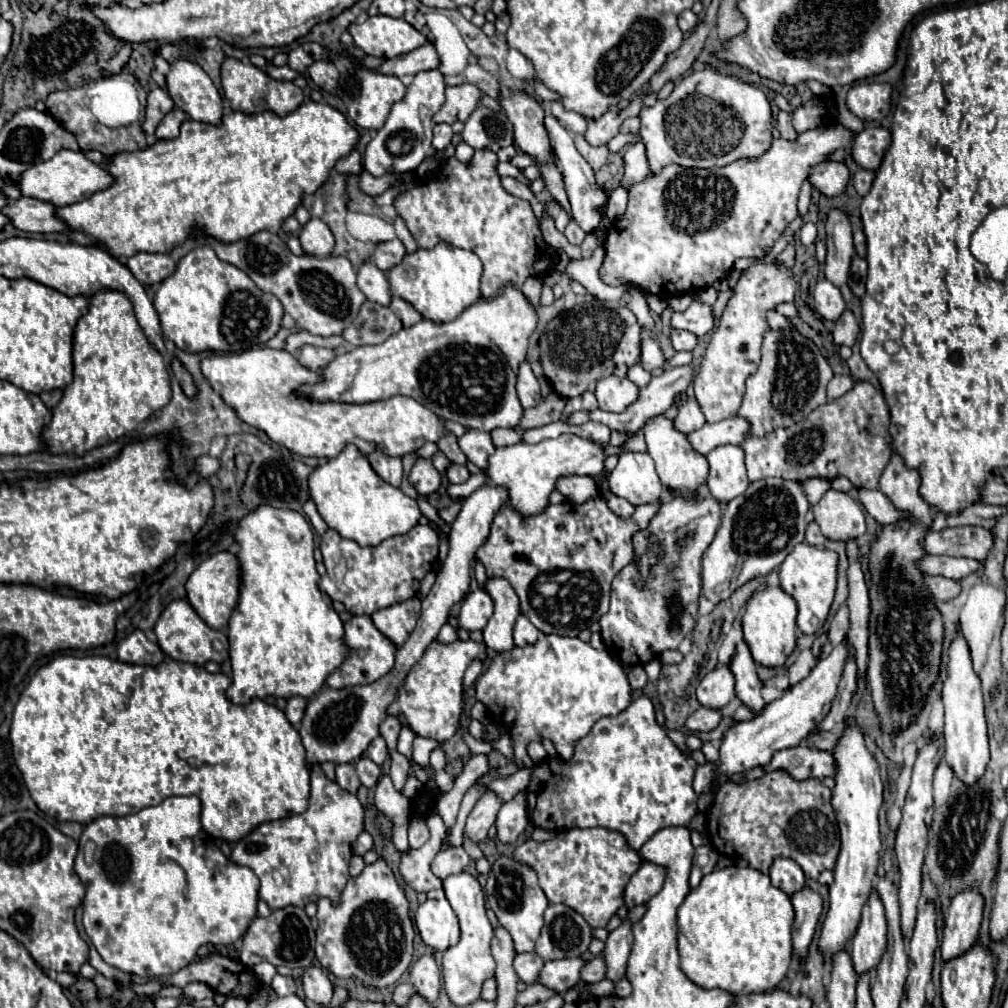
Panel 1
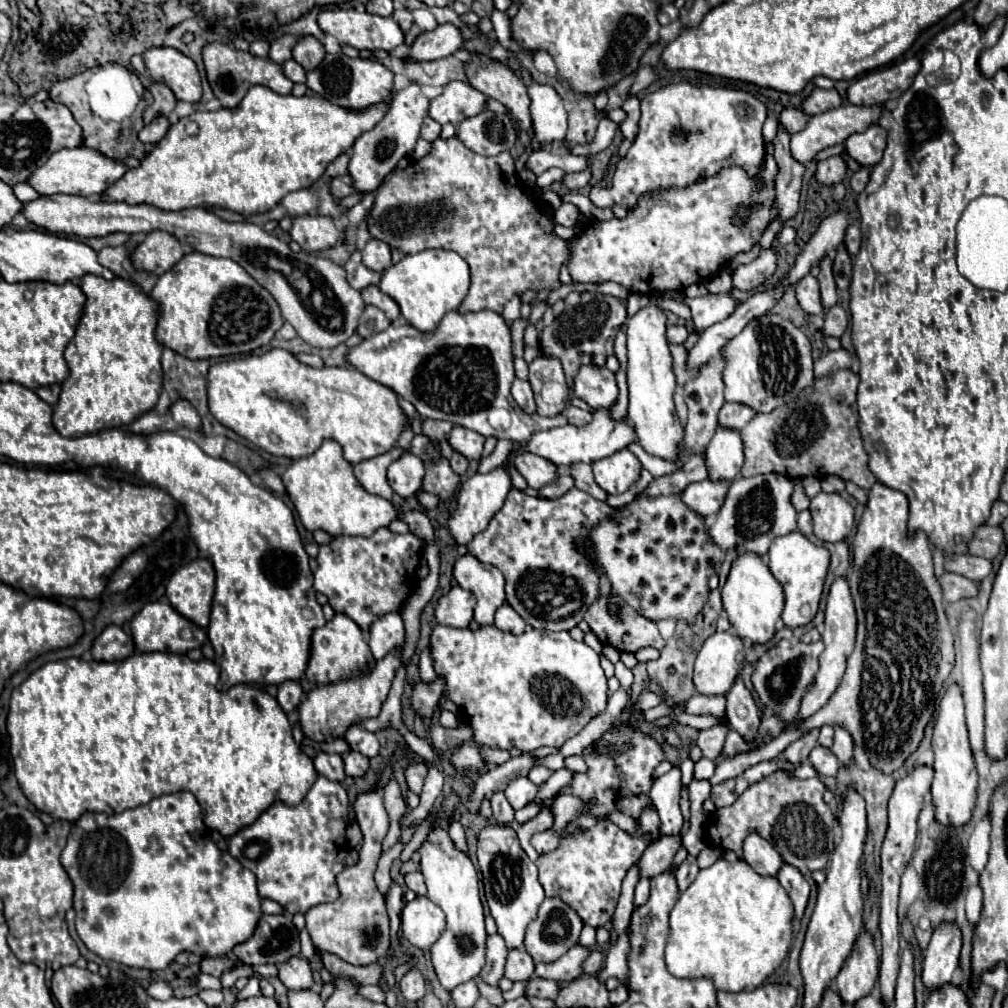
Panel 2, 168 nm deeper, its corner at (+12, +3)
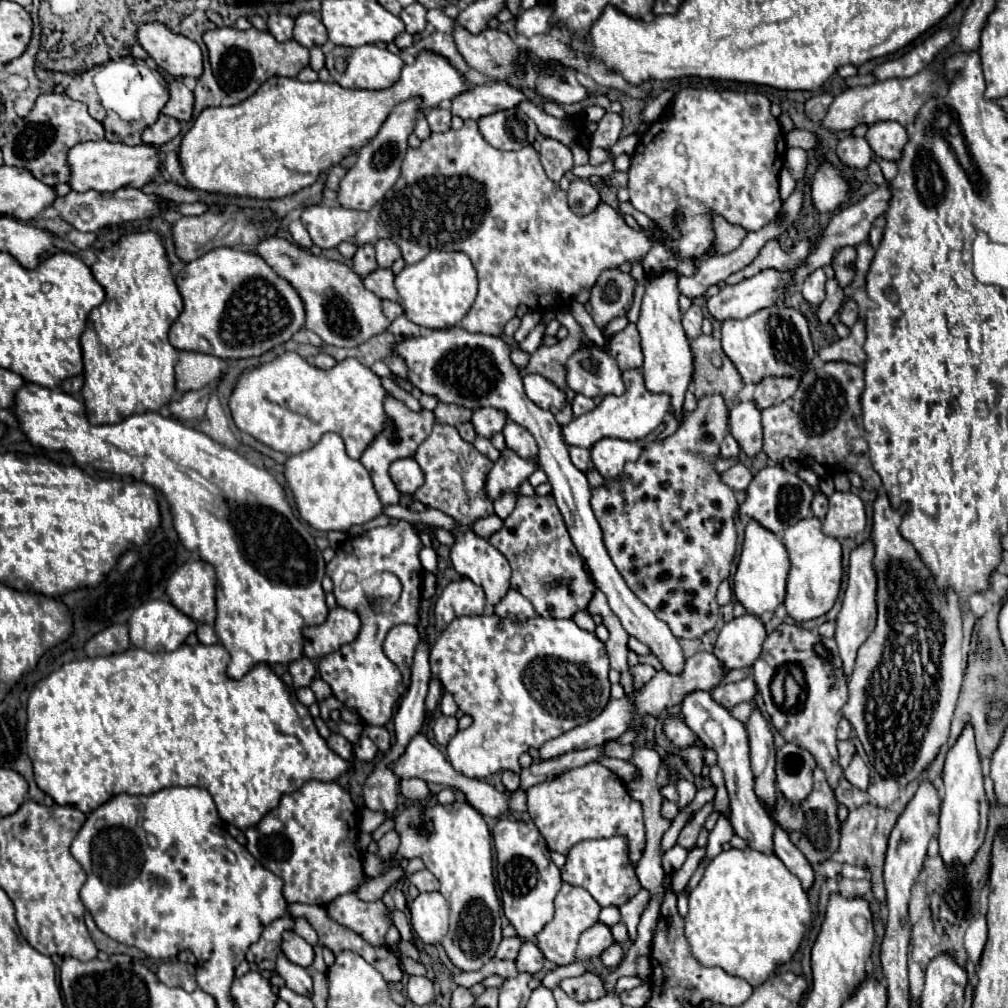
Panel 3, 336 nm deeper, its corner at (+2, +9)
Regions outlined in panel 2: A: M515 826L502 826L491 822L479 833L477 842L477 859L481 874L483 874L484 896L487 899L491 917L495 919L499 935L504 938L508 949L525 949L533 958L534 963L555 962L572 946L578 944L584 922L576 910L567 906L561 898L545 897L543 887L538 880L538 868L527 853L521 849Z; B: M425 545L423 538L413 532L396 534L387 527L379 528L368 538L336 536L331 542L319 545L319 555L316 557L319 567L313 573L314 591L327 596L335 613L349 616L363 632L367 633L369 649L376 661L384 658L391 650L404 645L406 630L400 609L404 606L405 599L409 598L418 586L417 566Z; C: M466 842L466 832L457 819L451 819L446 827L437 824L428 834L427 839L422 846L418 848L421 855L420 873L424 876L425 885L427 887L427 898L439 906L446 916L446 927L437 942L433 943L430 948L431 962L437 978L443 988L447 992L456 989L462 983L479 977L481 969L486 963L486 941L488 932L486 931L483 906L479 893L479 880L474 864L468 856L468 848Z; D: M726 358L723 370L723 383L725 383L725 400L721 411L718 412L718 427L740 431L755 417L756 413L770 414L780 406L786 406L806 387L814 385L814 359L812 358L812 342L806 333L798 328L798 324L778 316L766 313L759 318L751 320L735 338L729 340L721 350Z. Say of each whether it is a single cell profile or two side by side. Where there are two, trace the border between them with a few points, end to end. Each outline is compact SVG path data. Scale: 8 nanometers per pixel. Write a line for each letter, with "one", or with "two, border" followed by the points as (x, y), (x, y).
A: two, border (545, 897), (538, 906), (536, 916), (525, 930), (523, 938), (524, 948)
B: two, border (399, 611), (394, 610), (379, 615), (370, 624), (367, 633)
C: two, border (446, 827), (448, 835), (454, 844), (460, 850), (467, 853)
D: two, border (726, 403), (742, 403), (748, 405), (756, 412)

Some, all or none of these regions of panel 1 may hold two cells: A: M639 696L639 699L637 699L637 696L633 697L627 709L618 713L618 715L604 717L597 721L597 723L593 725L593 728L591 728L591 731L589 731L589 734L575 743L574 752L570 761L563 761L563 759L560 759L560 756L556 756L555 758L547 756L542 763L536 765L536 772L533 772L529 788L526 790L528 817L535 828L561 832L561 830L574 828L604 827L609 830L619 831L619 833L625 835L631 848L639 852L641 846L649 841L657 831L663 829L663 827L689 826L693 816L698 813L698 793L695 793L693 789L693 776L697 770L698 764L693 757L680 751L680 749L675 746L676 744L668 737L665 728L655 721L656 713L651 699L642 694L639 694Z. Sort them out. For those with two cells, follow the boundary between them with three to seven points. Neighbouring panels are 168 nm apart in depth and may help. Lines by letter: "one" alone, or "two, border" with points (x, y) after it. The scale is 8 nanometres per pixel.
A: one

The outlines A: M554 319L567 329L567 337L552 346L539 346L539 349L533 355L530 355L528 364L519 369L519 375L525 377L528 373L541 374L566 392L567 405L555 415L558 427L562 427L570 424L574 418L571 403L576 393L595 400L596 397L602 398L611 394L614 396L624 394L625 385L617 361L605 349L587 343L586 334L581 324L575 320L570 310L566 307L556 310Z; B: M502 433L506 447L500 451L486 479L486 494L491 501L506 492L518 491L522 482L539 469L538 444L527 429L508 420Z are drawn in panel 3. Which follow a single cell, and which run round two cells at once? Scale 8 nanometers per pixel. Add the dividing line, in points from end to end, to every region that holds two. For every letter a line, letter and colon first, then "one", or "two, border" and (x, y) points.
A: two, border (587, 343), (580, 346), (565, 362), (565, 382), (576, 392)
B: two, border (505, 447), (513, 449), (522, 457), (537, 459)

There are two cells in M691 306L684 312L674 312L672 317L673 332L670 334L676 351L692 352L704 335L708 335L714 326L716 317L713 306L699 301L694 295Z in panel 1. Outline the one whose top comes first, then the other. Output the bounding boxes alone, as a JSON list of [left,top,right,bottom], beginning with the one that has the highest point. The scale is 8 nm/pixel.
[[672,295,716,338],[670,329,700,352]]

